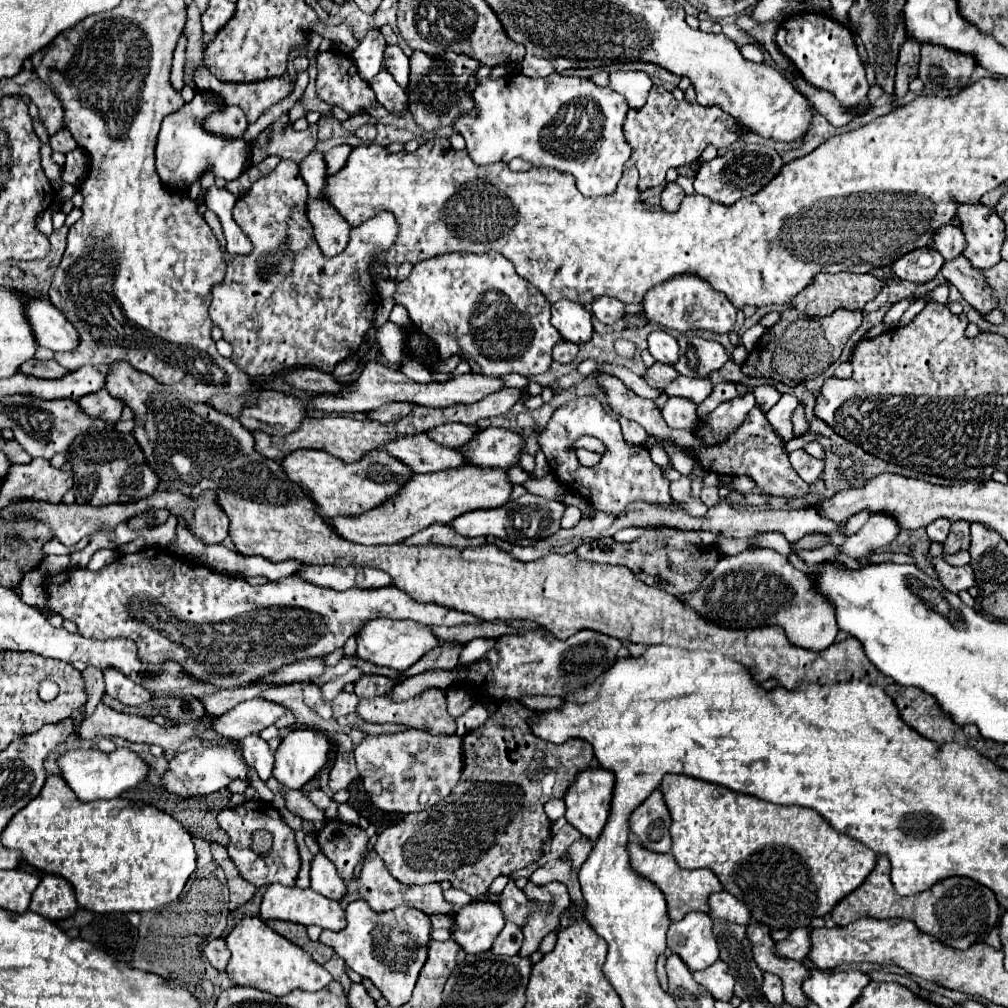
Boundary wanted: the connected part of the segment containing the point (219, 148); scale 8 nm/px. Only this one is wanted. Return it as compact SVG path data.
M197 92L193 102L185 104L179 112L165 116L157 144L155 144L155 158L157 158L157 174L161 176L163 184L173 188L187 188L205 172L213 176L221 176L225 180L235 180L239 174L249 166L249 144L243 140L231 140L227 136L215 136L203 130L205 118L215 112L225 110L221 98L217 94Z

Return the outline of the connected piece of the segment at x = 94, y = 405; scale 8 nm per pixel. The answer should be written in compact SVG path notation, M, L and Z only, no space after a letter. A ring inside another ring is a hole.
M99 390L99 392L93 392L89 396L83 396L77 400L77 404L81 406L81 410L91 416L91 418L101 418L109 424L115 424L121 416L121 410L125 408L119 400L111 398L109 392L105 390Z

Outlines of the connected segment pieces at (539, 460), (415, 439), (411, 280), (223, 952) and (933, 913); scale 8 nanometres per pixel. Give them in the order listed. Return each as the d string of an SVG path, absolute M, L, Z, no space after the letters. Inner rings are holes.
M537 452L535 456L535 478L543 478L551 472L551 467L547 462L547 459L541 452Z
M425 434L403 436L395 442L389 442L385 448L393 458L407 464L415 474L461 468L461 464L469 464L469 460L459 454L459 450L445 448L435 440L429 440Z
M451 252L419 262L409 278L397 284L395 302L403 304L411 322L435 340L441 356L461 356L477 374L543 374L553 362L553 346L561 340L551 326L551 304L499 252Z
M217 938L217 940L211 940L211 942L205 946L205 956L207 956L207 960L211 962L213 968L225 970L227 962L229 962L229 958L231 958L231 952L229 952L225 940L223 940L223 938Z
M877 856L877 864L873 872L867 876L867 880L833 908L831 912L833 922L837 926L847 926L863 916L883 918L883 920L885 918L907 918L921 932L935 936L939 942L945 942L947 946L953 946L957 950L967 950L975 942L981 942L997 926L1001 918L1001 906L995 894L979 882L953 876L953 878L941 880L931 890L925 890L909 898L901 898L893 890L889 870L891 870L889 860L885 856Z

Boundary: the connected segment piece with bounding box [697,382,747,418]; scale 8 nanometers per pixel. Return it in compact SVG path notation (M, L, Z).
M721 382L713 388L713 392L707 396L707 400L701 402L701 406L697 406L697 414L703 418L707 416L709 412L713 412L721 402L727 402L735 396L741 396L745 394L745 386L739 386L739 384L731 384L731 382Z

